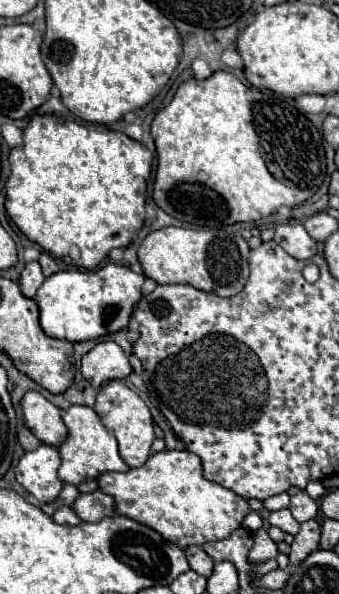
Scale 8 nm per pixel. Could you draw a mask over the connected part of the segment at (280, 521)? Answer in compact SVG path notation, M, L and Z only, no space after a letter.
M287 508L277 510L277 512L271 512L271 514L269 514L269 524L271 524L271 526L277 526L277 528L281 528L283 532L289 532L289 534L293 534L293 536L299 532L299 524L297 524L297 520L291 516L291 512L289 512Z

